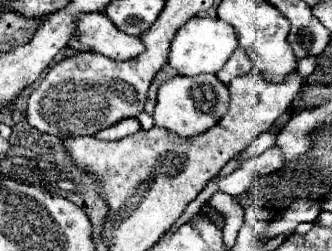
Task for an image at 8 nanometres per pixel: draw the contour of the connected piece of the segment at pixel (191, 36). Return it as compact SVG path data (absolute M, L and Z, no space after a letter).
M194 16L184 24L176 38L172 40L170 52L168 52L168 64L184 76L198 76L198 74L216 74L226 60L232 56L236 50L238 40L236 40L236 30L230 24L224 24L218 18L210 16Z

